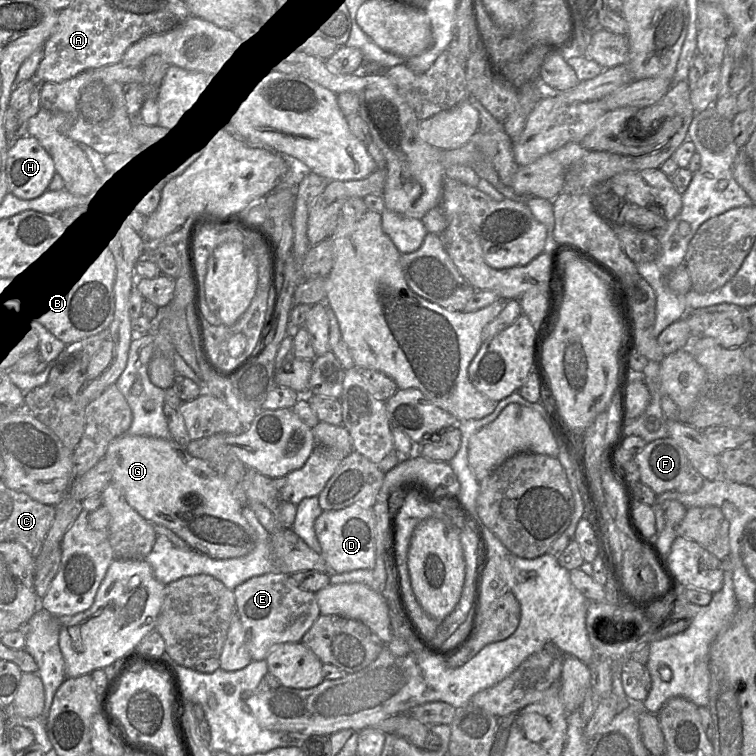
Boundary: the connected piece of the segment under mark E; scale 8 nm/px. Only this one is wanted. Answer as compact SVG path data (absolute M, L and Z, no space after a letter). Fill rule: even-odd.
M268 573L252 577L235 587L233 593L236 614L245 630L252 661L265 660L269 651L278 644L301 642L320 615L315 593L295 586L287 574Z

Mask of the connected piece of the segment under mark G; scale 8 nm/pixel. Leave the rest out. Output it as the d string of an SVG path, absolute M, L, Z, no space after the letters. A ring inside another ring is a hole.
M125 433L109 443L104 459L111 467L111 482L121 489L127 503L147 521L173 531L192 550L214 559L231 559L243 557L254 548L256 533L242 515L242 506L233 497L227 482L205 461L192 457L172 438Z

